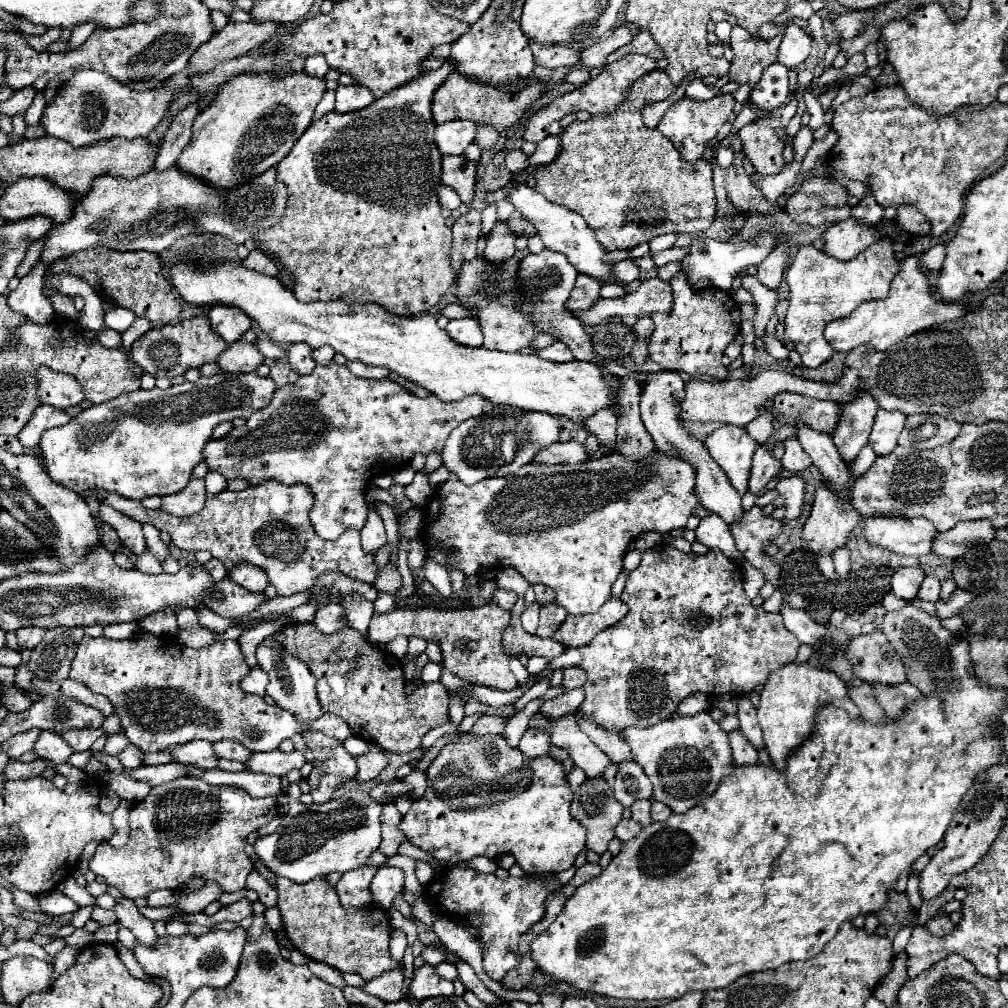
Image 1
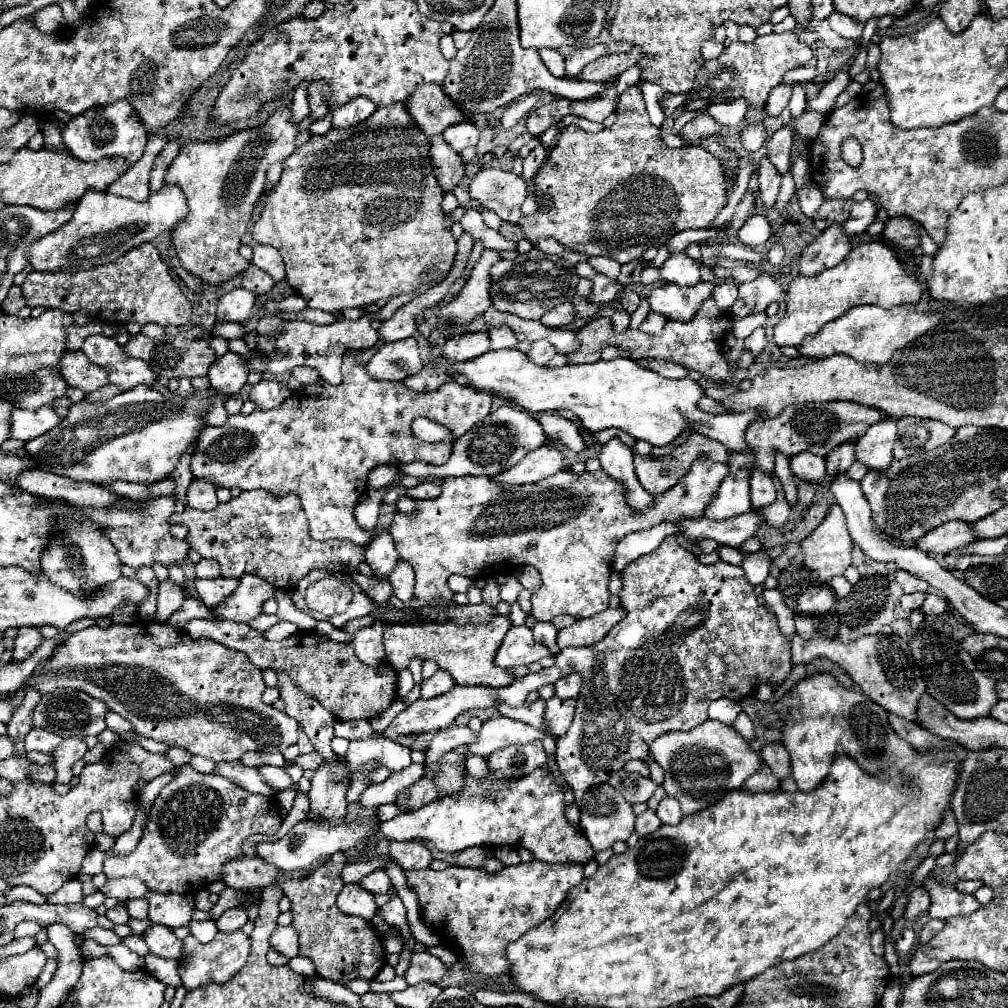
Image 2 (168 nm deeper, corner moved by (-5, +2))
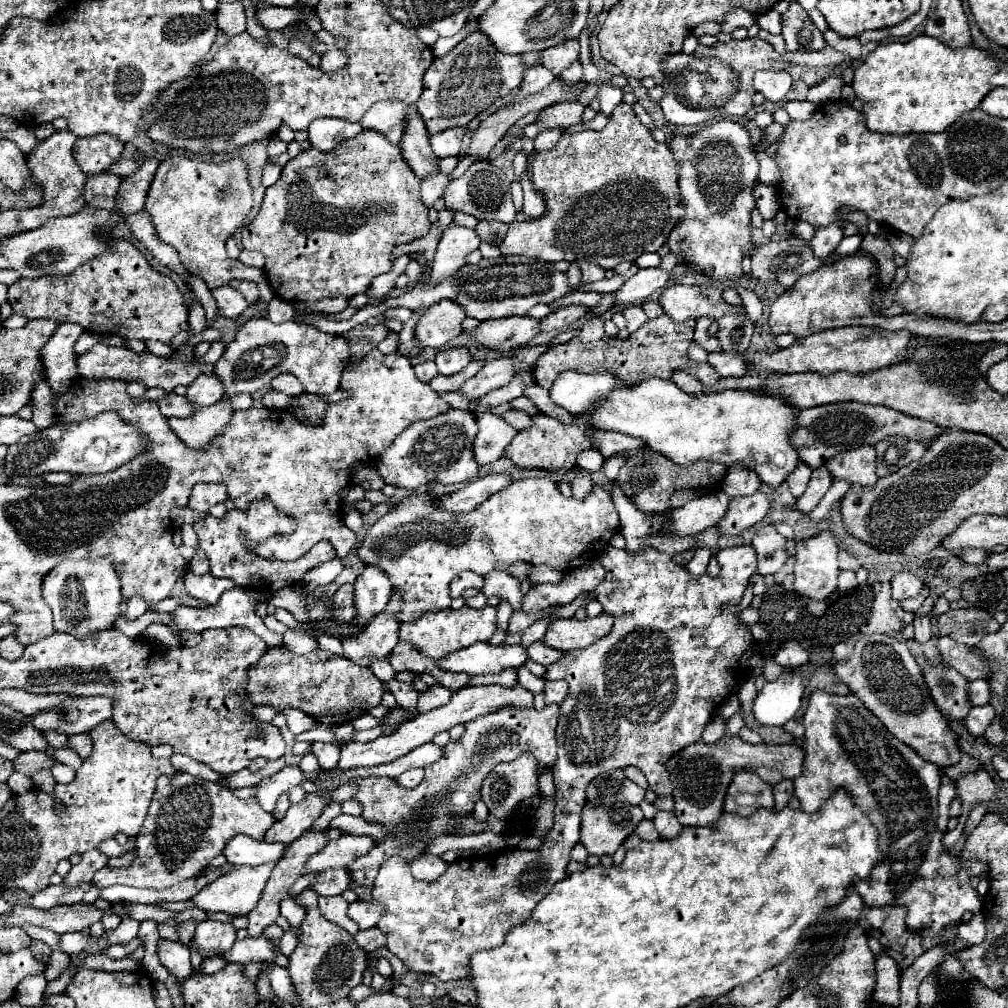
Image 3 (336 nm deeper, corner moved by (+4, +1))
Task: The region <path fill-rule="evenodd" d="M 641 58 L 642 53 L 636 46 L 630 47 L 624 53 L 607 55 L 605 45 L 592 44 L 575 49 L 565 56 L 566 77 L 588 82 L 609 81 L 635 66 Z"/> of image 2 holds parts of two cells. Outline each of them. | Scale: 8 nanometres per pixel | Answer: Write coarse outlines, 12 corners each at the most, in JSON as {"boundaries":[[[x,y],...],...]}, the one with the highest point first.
{"boundaries":[[[601,43],[565,56],[566,77],[575,78],[591,62],[606,55]],[[640,49],[606,55],[591,62],[575,78],[609,81],[635,66]]]}

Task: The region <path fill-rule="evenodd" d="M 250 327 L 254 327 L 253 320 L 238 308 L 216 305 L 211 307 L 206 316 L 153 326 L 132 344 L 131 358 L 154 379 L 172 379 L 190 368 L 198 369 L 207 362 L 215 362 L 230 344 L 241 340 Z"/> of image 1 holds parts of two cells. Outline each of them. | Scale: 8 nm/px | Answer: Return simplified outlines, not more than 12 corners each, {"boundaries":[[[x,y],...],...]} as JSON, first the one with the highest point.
{"boundaries":[[[216,305],[211,330],[229,345],[254,327],[238,308]],[[208,315],[155,325],[132,344],[145,373],[175,378],[229,344]]]}

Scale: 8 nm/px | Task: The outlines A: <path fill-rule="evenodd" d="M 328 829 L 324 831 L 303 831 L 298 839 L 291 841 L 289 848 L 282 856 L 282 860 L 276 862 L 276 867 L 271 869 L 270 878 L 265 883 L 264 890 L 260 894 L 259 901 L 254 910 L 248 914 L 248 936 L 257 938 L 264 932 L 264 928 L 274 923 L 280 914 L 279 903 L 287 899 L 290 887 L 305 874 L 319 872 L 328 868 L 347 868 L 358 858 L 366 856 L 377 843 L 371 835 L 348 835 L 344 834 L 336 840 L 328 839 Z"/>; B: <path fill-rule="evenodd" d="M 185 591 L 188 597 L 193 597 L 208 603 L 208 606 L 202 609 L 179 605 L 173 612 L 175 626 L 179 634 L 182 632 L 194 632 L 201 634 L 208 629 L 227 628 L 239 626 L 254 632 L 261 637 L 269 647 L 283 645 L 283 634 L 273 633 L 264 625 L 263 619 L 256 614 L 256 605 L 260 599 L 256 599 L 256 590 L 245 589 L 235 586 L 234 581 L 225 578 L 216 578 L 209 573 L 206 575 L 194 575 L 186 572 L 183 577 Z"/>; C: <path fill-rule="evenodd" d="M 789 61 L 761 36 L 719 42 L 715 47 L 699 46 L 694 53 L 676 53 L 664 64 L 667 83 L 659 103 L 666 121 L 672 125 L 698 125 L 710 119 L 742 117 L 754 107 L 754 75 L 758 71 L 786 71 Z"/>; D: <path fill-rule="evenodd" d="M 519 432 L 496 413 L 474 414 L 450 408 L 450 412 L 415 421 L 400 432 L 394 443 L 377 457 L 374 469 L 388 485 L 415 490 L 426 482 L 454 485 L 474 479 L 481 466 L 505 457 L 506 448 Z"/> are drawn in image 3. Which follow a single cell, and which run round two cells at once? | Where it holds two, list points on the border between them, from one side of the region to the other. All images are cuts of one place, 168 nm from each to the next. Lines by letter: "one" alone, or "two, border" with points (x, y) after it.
A: two, border (330, 840), (308, 860), (306, 873)
B: two, border (235, 586), (225, 591), (216, 602), (208, 605)
C: one
D: two, border (476, 415), (477, 432), (470, 444), (470, 453), (473, 456), (473, 460), (481, 465)

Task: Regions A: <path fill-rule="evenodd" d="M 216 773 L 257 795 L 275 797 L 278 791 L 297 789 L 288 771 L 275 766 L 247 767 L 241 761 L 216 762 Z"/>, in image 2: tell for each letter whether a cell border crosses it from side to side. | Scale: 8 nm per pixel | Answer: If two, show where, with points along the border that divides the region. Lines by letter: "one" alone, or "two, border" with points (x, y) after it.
A: two, border (256, 769), (266, 781), (277, 791)

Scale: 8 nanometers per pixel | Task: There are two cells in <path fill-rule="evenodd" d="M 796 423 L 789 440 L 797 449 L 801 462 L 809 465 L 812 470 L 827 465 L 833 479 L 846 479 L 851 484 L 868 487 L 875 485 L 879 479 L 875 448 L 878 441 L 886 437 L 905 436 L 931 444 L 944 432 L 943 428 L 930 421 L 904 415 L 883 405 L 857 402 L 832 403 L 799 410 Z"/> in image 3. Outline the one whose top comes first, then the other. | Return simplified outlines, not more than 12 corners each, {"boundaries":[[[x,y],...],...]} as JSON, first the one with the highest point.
{"boundaries":[[[883,405],[799,410],[789,440],[812,470],[844,450],[944,432]],[[872,444],[844,450],[825,465],[833,479],[871,487]]]}

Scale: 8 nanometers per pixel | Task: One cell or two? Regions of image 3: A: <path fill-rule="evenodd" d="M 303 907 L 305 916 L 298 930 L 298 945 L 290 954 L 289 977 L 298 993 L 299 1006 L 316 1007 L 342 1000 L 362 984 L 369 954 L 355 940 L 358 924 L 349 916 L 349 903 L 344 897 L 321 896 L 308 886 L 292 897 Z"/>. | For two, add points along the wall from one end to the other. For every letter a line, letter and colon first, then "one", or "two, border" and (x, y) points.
A: two, border (321, 896), (317, 900), (321, 914), (354, 935)

